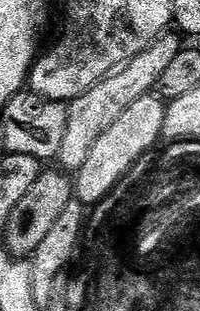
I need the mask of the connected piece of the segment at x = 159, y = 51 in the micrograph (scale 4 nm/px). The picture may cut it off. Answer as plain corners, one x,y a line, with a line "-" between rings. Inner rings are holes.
166,31
159,40
151,43
151,47
147,47
147,51
135,55
135,59
110,73
98,85
68,102
67,131
63,134
63,144
59,146
56,155
56,160
61,161
60,168
75,171
83,167
83,163
91,155
91,147
95,147
103,131
107,131
107,127
111,127
111,123
115,123
115,119
119,119
119,115
123,115
123,111
127,111
127,107
131,107
135,99
143,99
156,90
159,75
163,75
164,69
175,60
175,55
179,55
182,48
182,38
176,32

